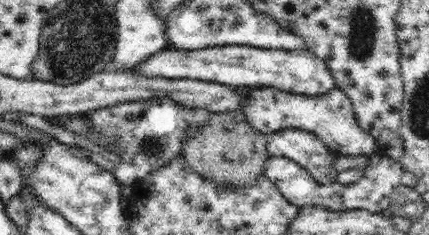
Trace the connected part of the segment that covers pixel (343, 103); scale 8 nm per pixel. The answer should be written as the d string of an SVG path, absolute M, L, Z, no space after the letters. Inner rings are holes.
M249 87L241 89L241 110L253 129L265 133L297 128L316 134L330 150L339 155L372 155L376 152L376 140L357 123L351 99L339 88L319 96L295 94L277 87Z

